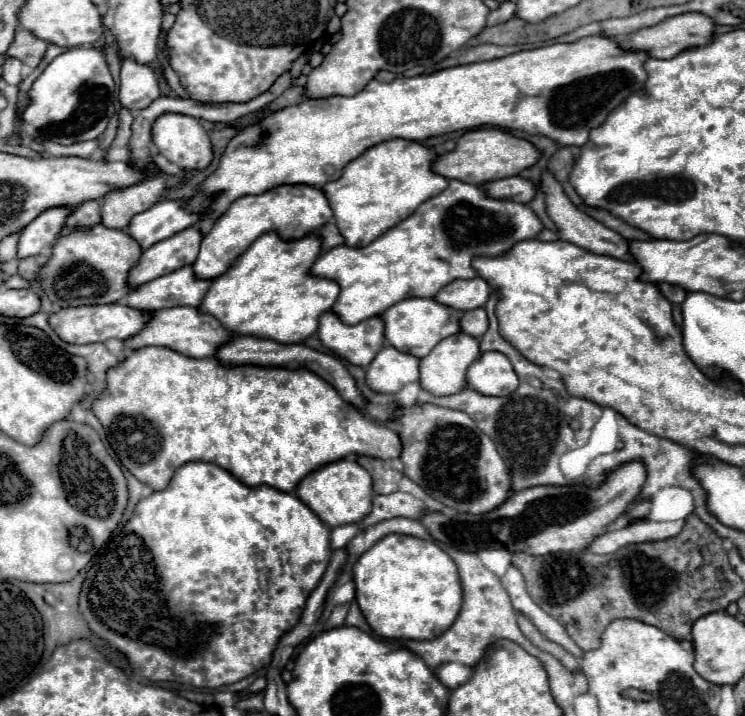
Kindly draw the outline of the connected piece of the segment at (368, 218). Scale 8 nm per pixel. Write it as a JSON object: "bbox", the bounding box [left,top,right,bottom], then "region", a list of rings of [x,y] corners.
{"bbox":[324,141,448,247],"region":[[[384,141],[348,163],[338,181],[326,183],[324,193],[330,201],[336,225],[344,235],[346,245],[364,247],[372,243],[372,239],[384,235],[388,227],[394,227],[400,223],[400,219],[412,215],[412,211],[416,211],[424,199],[444,191],[444,187],[448,187],[448,179],[432,169],[436,159],[438,151],[418,141]]]}

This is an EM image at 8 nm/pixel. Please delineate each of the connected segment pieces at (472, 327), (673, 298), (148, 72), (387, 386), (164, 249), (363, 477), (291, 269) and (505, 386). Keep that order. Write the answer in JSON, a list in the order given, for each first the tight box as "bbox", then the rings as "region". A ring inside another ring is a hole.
[{"bbox":[460,307,488,339],"region":[[[484,307],[464,311],[462,321],[460,321],[460,329],[462,329],[462,333],[468,333],[468,335],[480,339],[480,335],[484,335],[484,331],[488,331],[488,315],[486,315]]]},{"bbox":[658,283,686,303],"region":[[[660,283],[658,285],[662,295],[670,301],[670,303],[682,303],[686,299],[686,291],[682,287],[676,287],[676,285],[670,285],[670,283]]]},{"bbox":[120,59,158,109],"region":[[[124,59],[120,71],[120,103],[128,109],[144,109],[158,97],[158,71],[152,65]]]},{"bbox":[366,347,420,395],"region":[[[384,347],[366,369],[366,383],[378,391],[394,395],[404,385],[420,379],[420,359],[414,355]]]},{"bbox":[130,225,202,287],"region":[[[198,225],[188,227],[156,245],[146,249],[140,257],[140,263],[130,271],[130,285],[140,287],[156,277],[172,273],[184,265],[192,265],[200,251],[202,231]]]},{"bbox":[296,461,372,527],"region":[[[334,461],[328,463],[316,471],[312,471],[310,475],[306,475],[298,489],[296,495],[330,527],[338,527],[338,525],[348,525],[348,523],[358,523],[360,519],[364,519],[370,509],[372,509],[372,479],[370,473],[360,467],[356,461]]]},{"bbox":[200,231,340,343],"region":[[[276,231],[258,237],[236,263],[210,285],[200,311],[214,315],[234,335],[256,335],[280,343],[302,343],[316,333],[320,315],[330,311],[340,295],[340,285],[312,275],[312,265],[322,251],[322,237],[308,233],[300,239],[282,239]]]},{"bbox":[468,353,518,395],"region":[[[482,353],[468,369],[468,387],[484,395],[512,395],[518,389],[518,375],[504,353]]]}]

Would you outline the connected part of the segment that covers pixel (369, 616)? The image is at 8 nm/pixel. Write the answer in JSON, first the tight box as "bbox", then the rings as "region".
{"bbox":[354,534,462,639],"region":[[[391,534],[388,539],[374,543],[354,565],[354,585],[356,601],[370,629],[382,639],[436,639],[456,621],[462,603],[462,587],[450,555],[436,543],[410,535]]]}

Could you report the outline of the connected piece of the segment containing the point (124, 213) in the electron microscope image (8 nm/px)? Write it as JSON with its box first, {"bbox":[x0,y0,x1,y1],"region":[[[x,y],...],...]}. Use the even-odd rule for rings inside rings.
{"bbox":[102,173,166,229],"region":[[[156,173],[140,185],[108,193],[102,205],[102,225],[110,229],[126,229],[136,213],[150,209],[162,199],[164,189],[166,179]]]}

